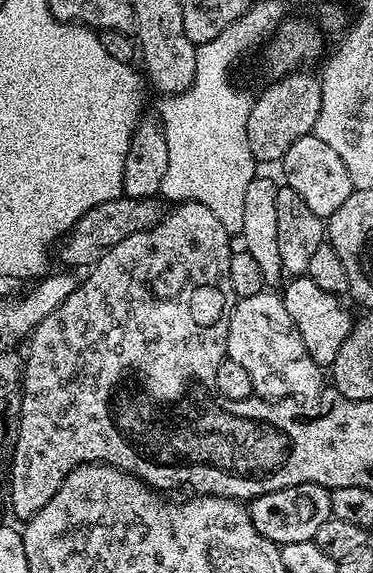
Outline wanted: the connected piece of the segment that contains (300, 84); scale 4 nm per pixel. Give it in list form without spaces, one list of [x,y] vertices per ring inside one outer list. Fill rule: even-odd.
[[[298,69],[287,75],[280,76],[273,81],[273,84],[266,89],[262,95],[258,94],[251,109],[250,117],[247,120],[247,140],[251,145],[251,152],[258,164],[273,163],[284,160],[287,149],[299,141],[299,137],[313,134],[315,121],[319,121],[320,106],[323,105],[323,93],[321,92],[321,81],[316,74],[313,75],[309,69]]]

